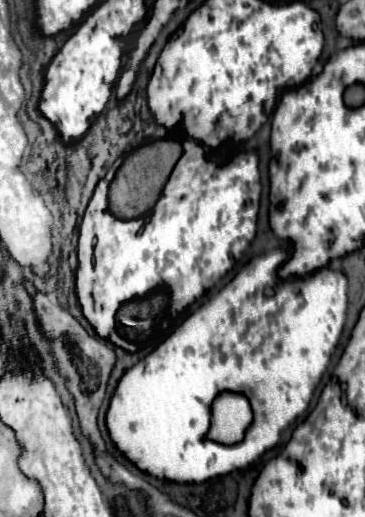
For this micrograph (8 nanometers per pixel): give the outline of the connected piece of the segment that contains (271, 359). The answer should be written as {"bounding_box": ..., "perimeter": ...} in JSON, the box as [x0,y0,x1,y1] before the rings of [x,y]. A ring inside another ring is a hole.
{"bounding_box":[105,249,347,483],"perimeter":[[[275,249],[267,255],[261,255],[261,257],[255,257],[251,259],[235,277],[231,283],[227,283],[215,297],[211,297],[207,303],[203,303],[195,313],[191,313],[155,351],[151,351],[143,361],[139,361],[135,367],[131,367],[119,381],[113,397],[111,397],[111,403],[109,403],[109,409],[107,409],[107,417],[105,417],[105,423],[107,423],[107,431],[109,431],[109,437],[111,441],[115,443],[115,447],[137,467],[141,469],[143,473],[151,475],[151,477],[157,477],[157,479],[165,479],[165,481],[175,481],[175,483],[203,483],[211,477],[219,477],[219,475],[227,475],[231,471],[237,471],[237,469],[243,469],[251,463],[255,463],[265,451],[273,449],[277,443],[279,443],[279,437],[281,437],[281,431],[293,423],[301,413],[307,411],[309,407],[309,401],[313,397],[313,389],[319,385],[321,381],[321,375],[325,373],[327,365],[329,365],[329,359],[331,359],[331,353],[335,351],[337,347],[337,341],[341,337],[341,331],[343,331],[343,325],[345,325],[345,313],[347,313],[347,279],[343,273],[339,271],[329,271],[329,269],[323,269],[319,271],[317,275],[313,277],[307,277],[307,279],[297,279],[297,289],[295,289],[295,281],[287,279],[287,281],[281,281],[277,279],[277,269],[283,265],[283,261],[287,259],[287,251],[285,249]],[[221,391],[231,391],[231,393],[241,393],[249,399],[251,403],[251,409],[253,409],[253,423],[249,425],[249,429],[245,431],[245,439],[237,445],[221,445],[221,443],[215,443],[211,439],[207,439],[207,429],[209,429],[209,415],[211,415],[211,403],[213,399],[221,393]]]}

